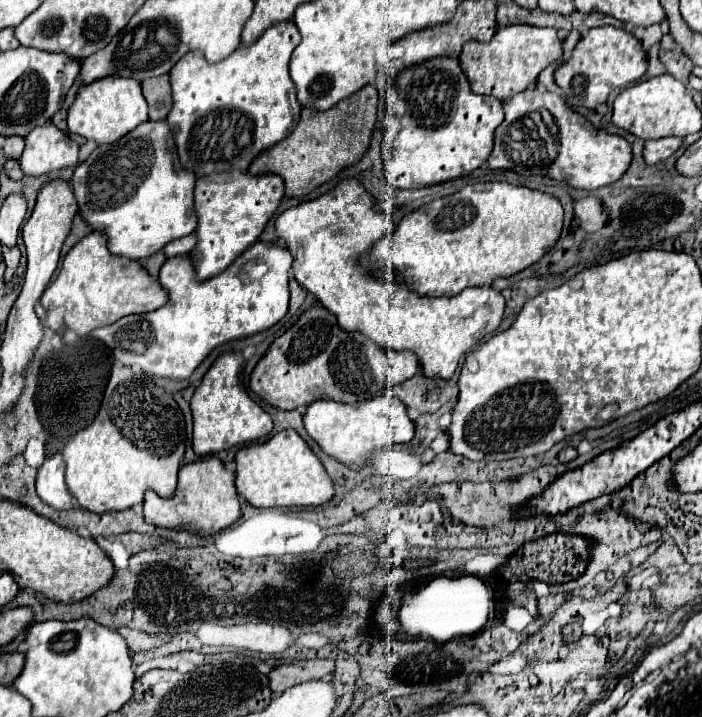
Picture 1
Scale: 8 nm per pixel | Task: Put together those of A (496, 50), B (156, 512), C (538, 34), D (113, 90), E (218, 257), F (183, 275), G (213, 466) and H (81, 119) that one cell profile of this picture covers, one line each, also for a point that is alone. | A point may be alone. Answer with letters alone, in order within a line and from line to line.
A C
B G
D H
E
F

